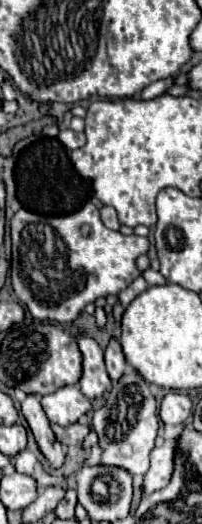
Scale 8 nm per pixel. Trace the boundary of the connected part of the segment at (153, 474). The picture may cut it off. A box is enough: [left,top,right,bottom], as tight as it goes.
[143,438,175,494]

